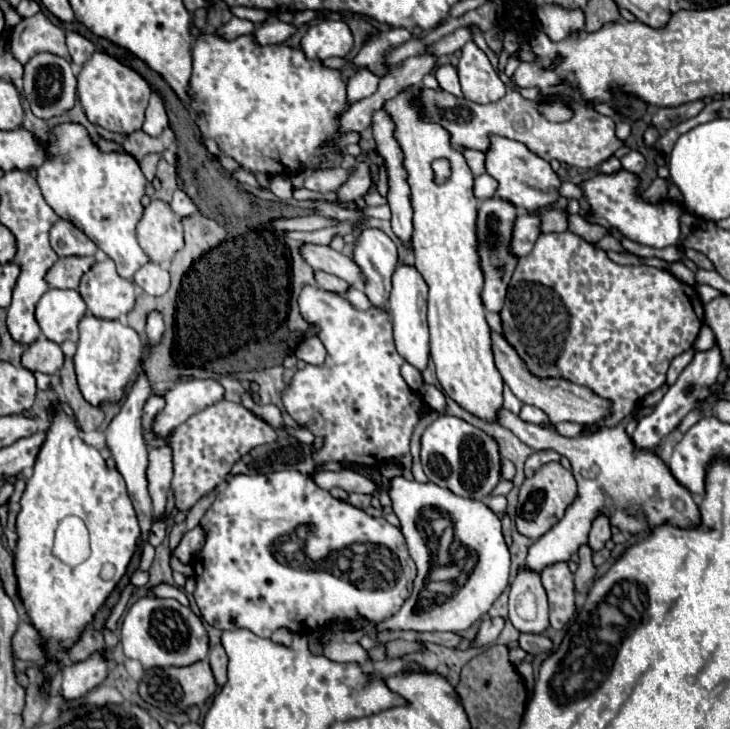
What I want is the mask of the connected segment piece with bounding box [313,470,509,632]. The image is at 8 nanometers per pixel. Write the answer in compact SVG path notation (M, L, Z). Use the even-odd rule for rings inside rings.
M323 470L323 472L313 474L313 480L323 490L331 490L333 486L341 486L347 492L359 492L359 494L387 492L391 502L393 502L393 512L401 520L401 532L407 540L409 554L417 564L417 578L413 582L413 592L405 600L401 610L395 616L391 616L383 622L375 622L373 632L383 632L383 630L391 630L391 632L395 632L395 630L415 630L415 632L449 632L451 630L451 632L463 632L463 630L471 628L473 624L481 622L487 616L493 602L507 588L507 584L509 584L509 548L503 540L501 520L497 518L497 514L487 504L483 504L479 500L455 496L451 490L441 488L433 482L421 484L417 480L407 480L403 476L395 476L395 478L389 480L389 486L383 486L383 484L375 482L373 478L361 476L359 472L353 472L353 470L341 470L341 472ZM429 508L435 508L441 514L449 516L449 520L453 524L453 540L457 544L473 550L475 556L477 556L477 562L475 562L473 570L469 572L469 576L463 572L463 588L455 588L453 594L439 594L439 596L445 596L445 598L425 600L423 590L425 590L425 582L429 580L429 574L431 574L433 554L427 548L427 536L419 530L419 520L421 520L421 512L429 512Z

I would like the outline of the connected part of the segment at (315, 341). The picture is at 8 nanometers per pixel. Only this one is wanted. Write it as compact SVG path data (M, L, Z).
M309 336L297 346L295 356L307 364L323 364L323 360L327 358L327 350L317 336Z

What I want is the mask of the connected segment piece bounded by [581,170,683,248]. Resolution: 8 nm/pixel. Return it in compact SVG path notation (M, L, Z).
M619 170L617 174L611 174L611 176L601 174L601 176L595 176L587 182L583 182L581 184L583 194L593 208L593 216L589 220L599 222L605 228L613 226L623 236L627 236L633 242L639 242L643 246L665 248L665 246L677 244L677 240L679 240L679 216L683 212L681 206L673 204L671 200L663 200L659 204L645 204L635 192L637 184L639 184L639 178L627 170Z

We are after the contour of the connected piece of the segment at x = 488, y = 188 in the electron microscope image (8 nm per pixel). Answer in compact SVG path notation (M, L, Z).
M481 174L475 178L475 186L473 186L473 194L479 198L479 200L485 200L485 198L493 198L497 192L497 180L489 174Z

